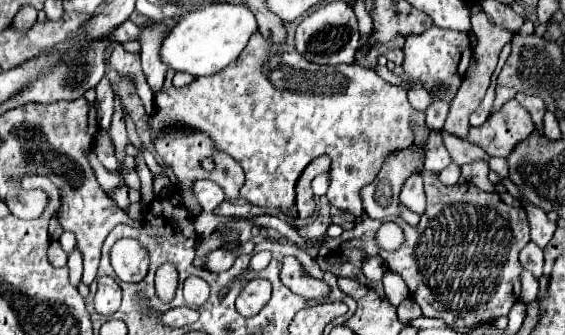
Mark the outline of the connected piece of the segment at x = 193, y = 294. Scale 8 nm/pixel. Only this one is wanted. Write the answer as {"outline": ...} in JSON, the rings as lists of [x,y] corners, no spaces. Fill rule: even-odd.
{"outline":[[[189,276],[183,283],[183,296],[186,306],[198,308],[209,298],[210,287],[199,277]]]}

